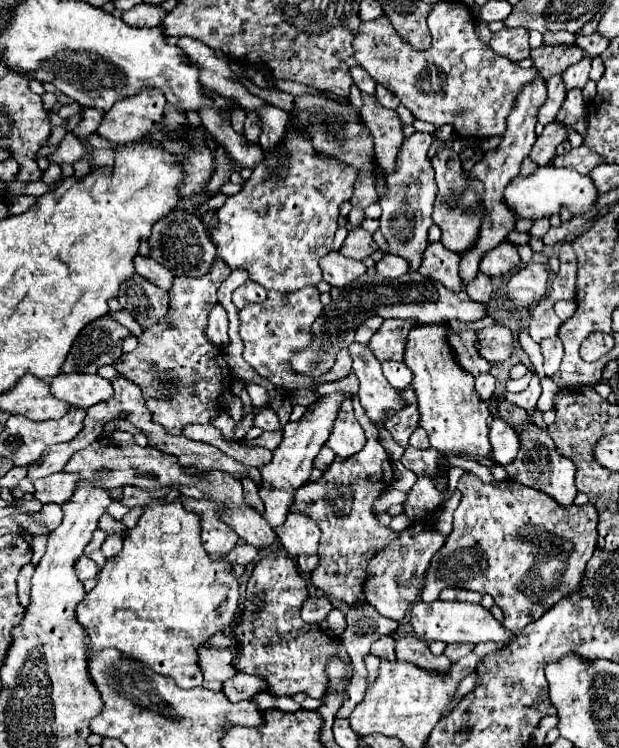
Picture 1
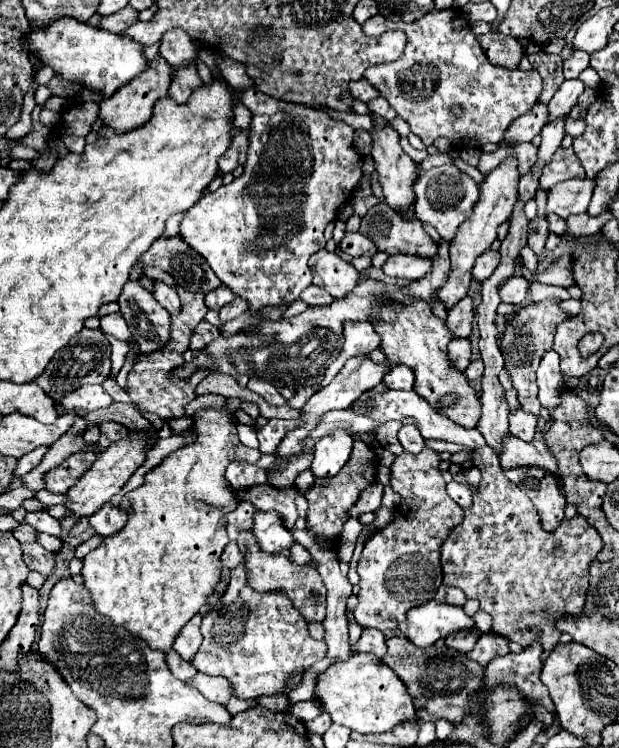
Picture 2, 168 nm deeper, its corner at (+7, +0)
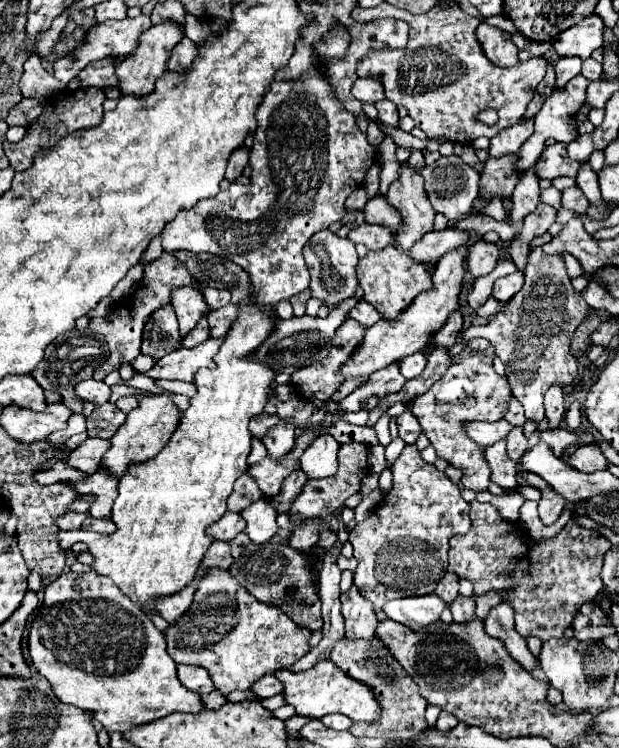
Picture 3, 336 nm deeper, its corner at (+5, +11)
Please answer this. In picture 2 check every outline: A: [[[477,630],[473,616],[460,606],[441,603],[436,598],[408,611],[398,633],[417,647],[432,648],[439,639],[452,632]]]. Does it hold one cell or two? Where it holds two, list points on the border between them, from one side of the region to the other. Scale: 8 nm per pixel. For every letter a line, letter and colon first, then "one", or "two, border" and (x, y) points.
A: one

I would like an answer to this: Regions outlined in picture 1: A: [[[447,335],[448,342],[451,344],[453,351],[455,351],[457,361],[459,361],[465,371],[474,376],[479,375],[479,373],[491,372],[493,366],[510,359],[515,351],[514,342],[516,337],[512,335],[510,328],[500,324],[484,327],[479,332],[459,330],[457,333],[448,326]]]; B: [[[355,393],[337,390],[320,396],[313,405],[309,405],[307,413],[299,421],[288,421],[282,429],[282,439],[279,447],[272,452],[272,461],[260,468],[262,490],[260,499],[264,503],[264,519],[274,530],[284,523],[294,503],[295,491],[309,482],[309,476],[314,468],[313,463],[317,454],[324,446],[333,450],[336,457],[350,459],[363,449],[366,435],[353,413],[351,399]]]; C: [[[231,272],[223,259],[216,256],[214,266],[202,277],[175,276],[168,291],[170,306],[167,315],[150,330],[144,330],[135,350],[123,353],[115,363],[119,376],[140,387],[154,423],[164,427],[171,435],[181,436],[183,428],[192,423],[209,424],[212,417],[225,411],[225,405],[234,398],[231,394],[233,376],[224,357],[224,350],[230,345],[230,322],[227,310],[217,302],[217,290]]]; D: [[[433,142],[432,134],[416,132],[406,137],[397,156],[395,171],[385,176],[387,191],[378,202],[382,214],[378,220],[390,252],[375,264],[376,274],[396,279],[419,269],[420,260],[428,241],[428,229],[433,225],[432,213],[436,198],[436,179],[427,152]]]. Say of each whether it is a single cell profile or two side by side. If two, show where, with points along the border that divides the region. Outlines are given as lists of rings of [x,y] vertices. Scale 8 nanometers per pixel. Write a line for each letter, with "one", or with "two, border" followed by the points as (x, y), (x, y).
A: two, border (478, 332), (474, 340), (478, 355), (494, 365)
B: two, border (350, 400), (348, 398), (341, 405), (333, 423), (333, 430), (326, 439), (326, 445)
C: two, border (217, 302), (208, 313), (205, 335), (215, 346), (224, 349)
D: two, border (389, 252), (401, 255), (409, 263), (410, 271)

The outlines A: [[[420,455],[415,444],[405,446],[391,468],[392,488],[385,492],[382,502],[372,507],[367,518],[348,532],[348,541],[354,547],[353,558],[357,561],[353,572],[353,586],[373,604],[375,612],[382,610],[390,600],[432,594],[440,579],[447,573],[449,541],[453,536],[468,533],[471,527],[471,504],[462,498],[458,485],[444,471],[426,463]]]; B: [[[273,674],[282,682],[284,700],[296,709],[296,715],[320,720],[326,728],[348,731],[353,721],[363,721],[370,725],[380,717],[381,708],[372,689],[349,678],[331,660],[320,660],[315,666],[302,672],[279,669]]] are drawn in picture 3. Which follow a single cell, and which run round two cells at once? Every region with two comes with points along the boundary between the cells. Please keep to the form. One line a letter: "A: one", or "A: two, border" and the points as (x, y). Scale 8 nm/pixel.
A: one
B: two, border (318, 719), (325, 713), (339, 712), (353, 720)

